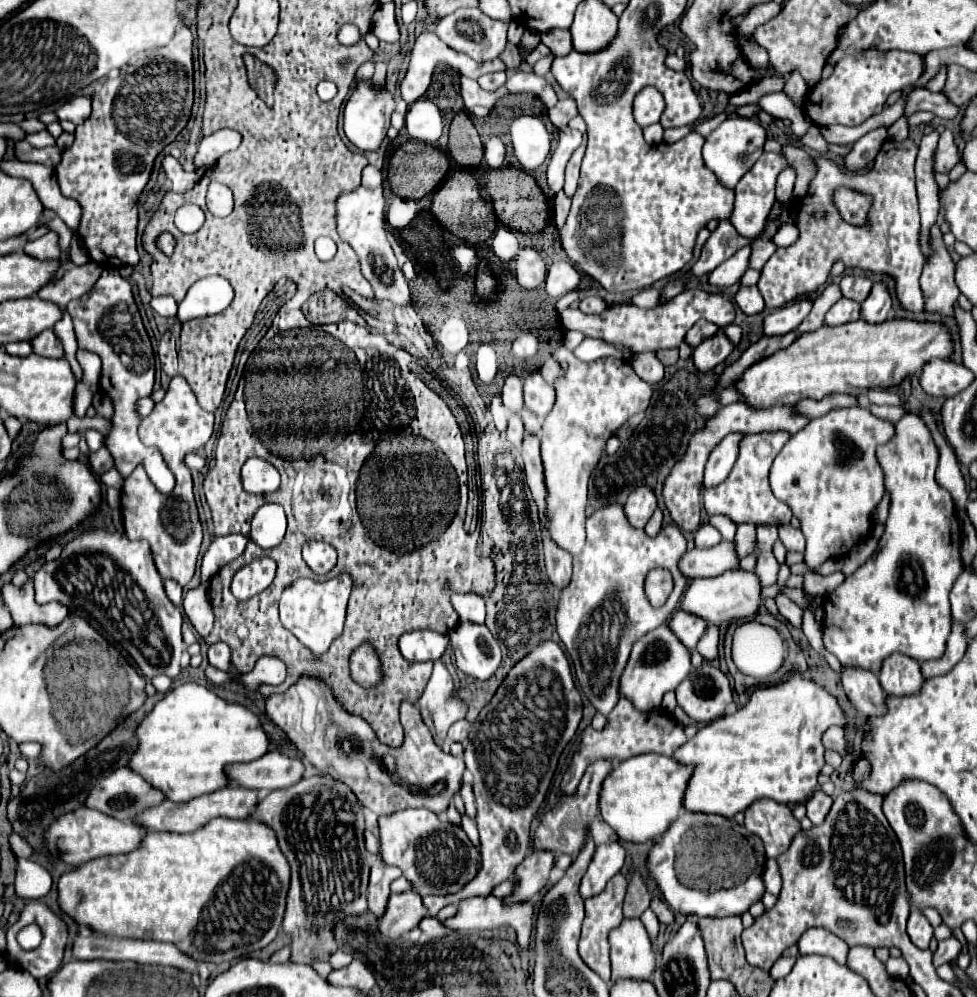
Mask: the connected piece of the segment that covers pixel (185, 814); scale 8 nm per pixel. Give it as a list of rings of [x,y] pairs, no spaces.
[[[226,786],[222,790],[216,790],[212,794],[206,796],[198,796],[192,798],[190,802],[170,802],[164,800],[160,806],[154,806],[150,810],[146,810],[142,816],[136,818],[136,822],[144,828],[150,830],[162,830],[162,832],[194,832],[198,828],[202,828],[204,824],[208,824],[212,818],[250,818],[250,814],[256,810],[258,806],[258,792],[256,790],[248,790],[248,788],[238,788],[238,786]]]

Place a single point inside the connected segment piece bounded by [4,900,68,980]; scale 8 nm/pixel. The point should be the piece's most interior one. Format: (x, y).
(46, 959)

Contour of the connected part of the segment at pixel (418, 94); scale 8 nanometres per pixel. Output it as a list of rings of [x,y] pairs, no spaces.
[[[422,32],[418,38],[416,38],[416,42],[414,42],[414,46],[412,46],[412,50],[410,50],[410,64],[408,64],[408,70],[406,70],[406,76],[402,78],[402,82],[400,82],[400,92],[402,92],[402,98],[408,102],[408,104],[412,104],[412,102],[416,102],[418,98],[422,98],[424,96],[424,92],[428,90],[428,86],[430,86],[430,78],[432,78],[432,72],[434,72],[434,68],[440,64],[445,64],[449,68],[456,70],[460,75],[465,75],[466,77],[473,78],[477,80],[484,72],[495,72],[506,70],[505,64],[499,58],[495,60],[491,60],[488,62],[483,62],[481,65],[474,60],[470,60],[468,56],[464,56],[464,54],[458,54],[456,50],[452,50],[452,48],[448,48],[434,32]]]

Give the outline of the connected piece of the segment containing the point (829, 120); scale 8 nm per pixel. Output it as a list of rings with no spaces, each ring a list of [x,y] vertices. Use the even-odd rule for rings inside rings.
[[[862,50],[856,56],[842,58],[836,64],[834,74],[824,82],[816,84],[810,98],[806,100],[806,114],[810,120],[818,126],[830,126],[830,124],[844,124],[844,126],[856,126],[862,124],[866,118],[882,112],[886,106],[886,98],[894,90],[902,90],[906,86],[916,86],[916,80],[922,76],[924,64],[922,58],[914,52],[902,52],[902,50]]]

